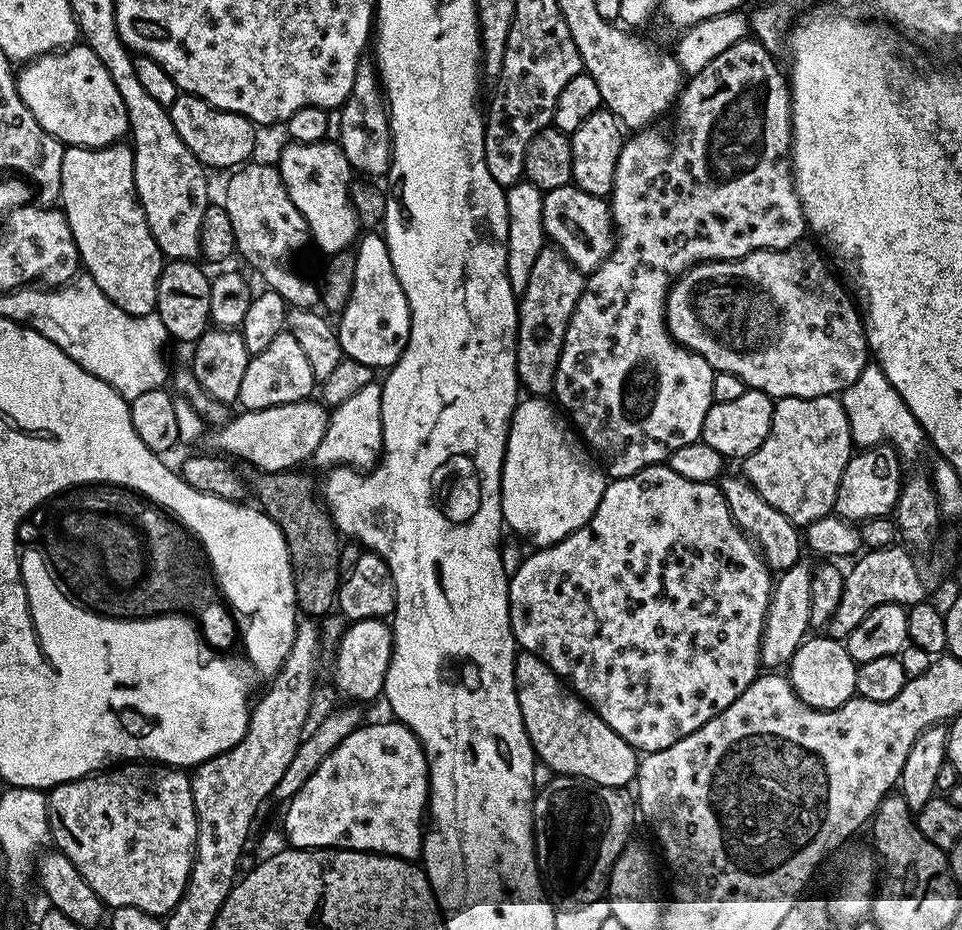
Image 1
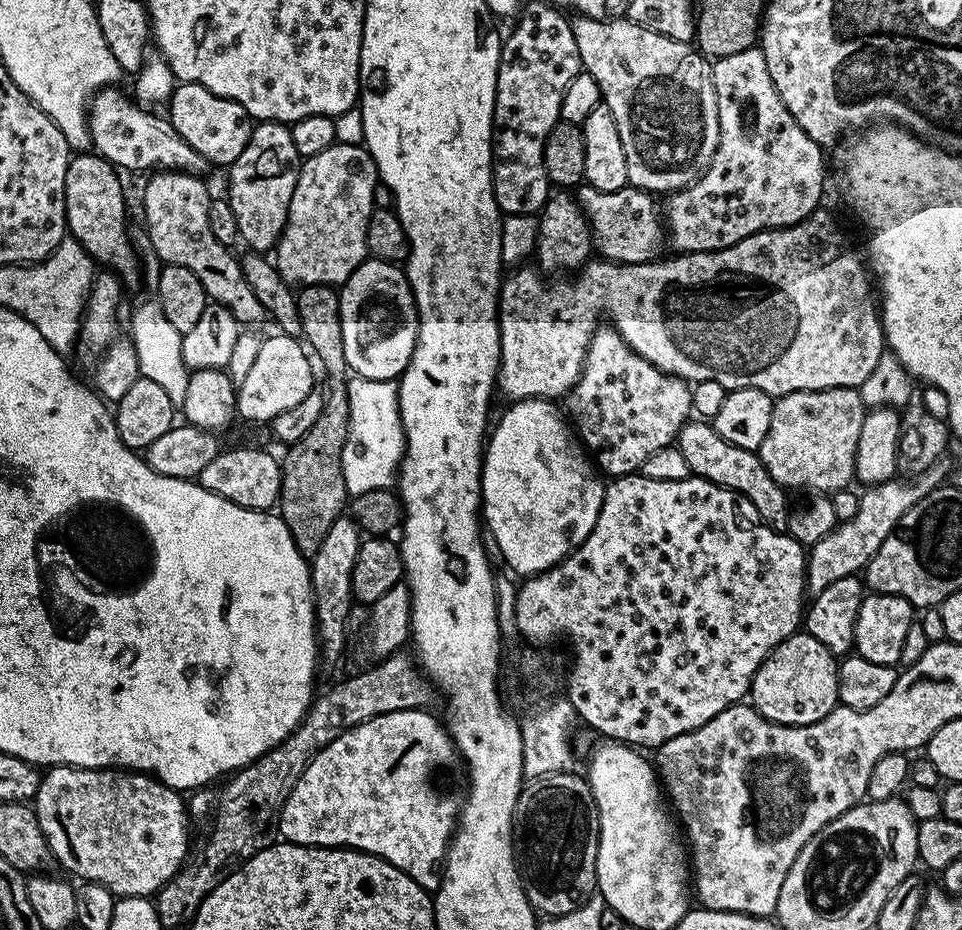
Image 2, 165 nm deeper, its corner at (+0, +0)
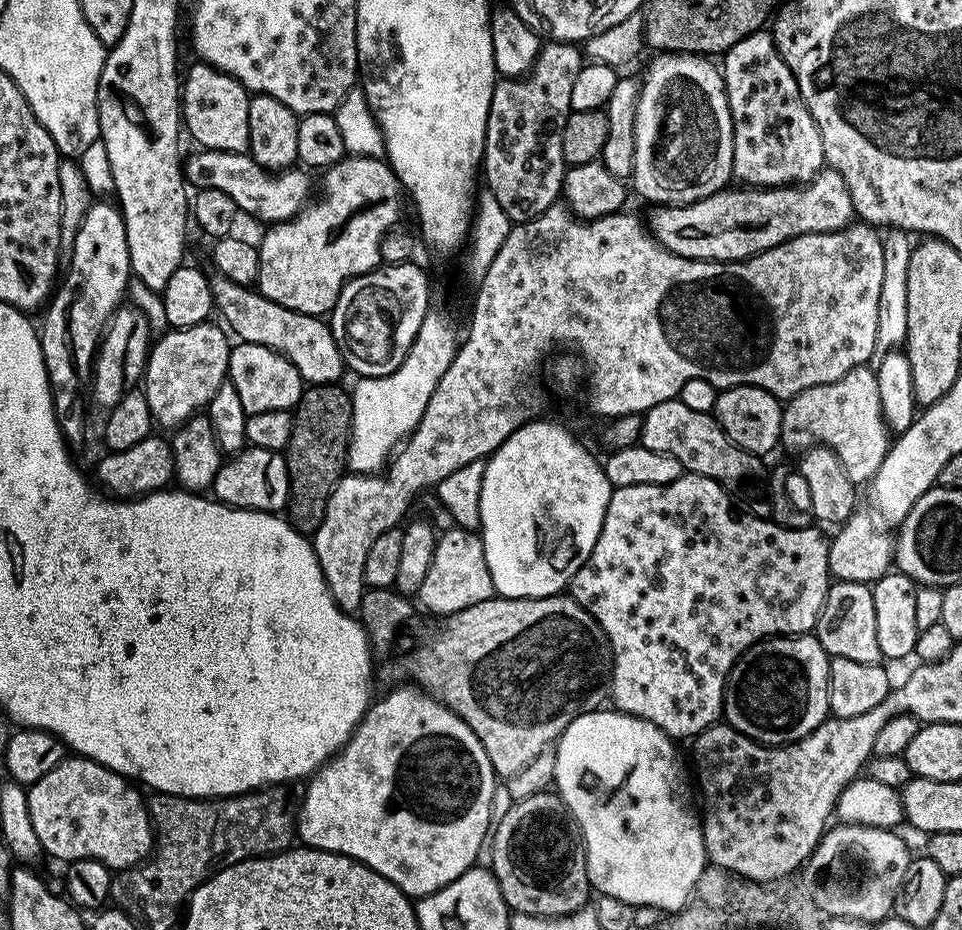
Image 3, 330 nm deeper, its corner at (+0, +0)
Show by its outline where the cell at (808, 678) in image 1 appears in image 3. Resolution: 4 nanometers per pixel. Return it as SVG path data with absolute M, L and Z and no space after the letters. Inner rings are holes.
M815 635L774 636L746 649L728 672L724 687L723 719L734 730L746 734L760 744L792 744L808 736L824 720L829 719L828 651L818 643Z

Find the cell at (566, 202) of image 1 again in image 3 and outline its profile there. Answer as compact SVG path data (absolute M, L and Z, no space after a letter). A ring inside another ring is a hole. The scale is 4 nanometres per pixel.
M829 167L799 186L729 186L693 204L660 206L653 212L650 232L661 248L691 260L725 262L748 260L802 234L836 232L854 220L846 182Z

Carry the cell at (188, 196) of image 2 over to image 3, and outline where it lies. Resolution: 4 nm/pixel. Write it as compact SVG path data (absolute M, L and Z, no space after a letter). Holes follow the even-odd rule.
M219 274L213 275L211 281L215 311L224 315L223 323L237 341L266 346L282 354L299 370L301 378L312 386L335 385L336 379L346 372L344 355L340 352L331 327L321 317L295 312L278 302L270 302L270 298L260 291L230 282L230 278Z

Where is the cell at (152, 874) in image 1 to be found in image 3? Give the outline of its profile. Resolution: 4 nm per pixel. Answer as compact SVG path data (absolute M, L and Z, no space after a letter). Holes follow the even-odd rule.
M83 758L64 759L46 774L46 778L38 778L38 782L27 789L30 822L34 822L34 834L38 834L41 849L56 860L97 860L113 870L143 864L154 851L154 829L145 797L140 797L139 790L129 777L120 776L98 762Z

